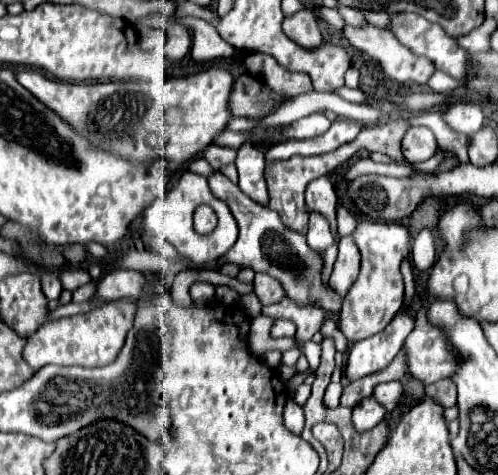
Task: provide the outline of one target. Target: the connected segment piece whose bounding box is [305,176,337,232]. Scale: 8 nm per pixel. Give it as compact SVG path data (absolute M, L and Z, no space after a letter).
M321 176L315 182L309 182L305 198L307 198L309 210L323 214L331 224L331 232L337 232L337 220L335 220L337 198L335 198L335 190L333 190L331 180L327 176Z

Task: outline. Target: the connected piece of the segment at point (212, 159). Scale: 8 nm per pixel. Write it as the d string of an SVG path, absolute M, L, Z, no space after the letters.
M211 144L205 152L199 154L201 158L205 158L215 170L219 170L221 166L227 166L227 164L233 164L235 158L237 158L237 150L229 150L229 148L221 148L217 144Z

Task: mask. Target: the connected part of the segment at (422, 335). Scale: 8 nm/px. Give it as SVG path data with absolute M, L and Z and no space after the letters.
M429 298L417 314L417 328L405 340L407 378L413 378L423 386L451 376L453 368L457 368L453 352L445 348L445 336L441 336L441 330L433 328L425 318L427 304Z

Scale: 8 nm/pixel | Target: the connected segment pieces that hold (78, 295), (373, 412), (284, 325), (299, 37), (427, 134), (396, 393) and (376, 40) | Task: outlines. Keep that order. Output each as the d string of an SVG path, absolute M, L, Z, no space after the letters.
M91 281L72 292L72 302L81 303L89 301L95 294L96 282Z
M371 396L371 398L361 400L353 408L353 424L359 432L365 432L365 430L377 426L385 418L385 414L387 414L387 410Z
M275 320L271 326L271 338L293 338L293 322L291 320Z
M301 10L291 18L283 20L283 32L301 48L315 50L323 44L321 30L317 28L315 16L309 10Z
M409 128L401 140L401 152L407 162L429 160L437 150L435 134L429 128Z
M387 382L387 384L379 384L373 392L373 396L377 396L377 400L381 400L381 404L385 404L385 408L391 412L395 408L399 408L403 404L405 398L405 390L401 388L401 382Z
M345 26L343 36L361 52L365 52L367 56L371 56L375 62L381 64L381 68L387 72L387 76L391 80L397 82L415 82L415 84L427 84L427 80L433 76L435 66L433 62L429 62L429 58L425 56L417 56L413 52L409 52L409 48L405 48L389 30L377 28L377 26L365 26L365 28L351 28Z

